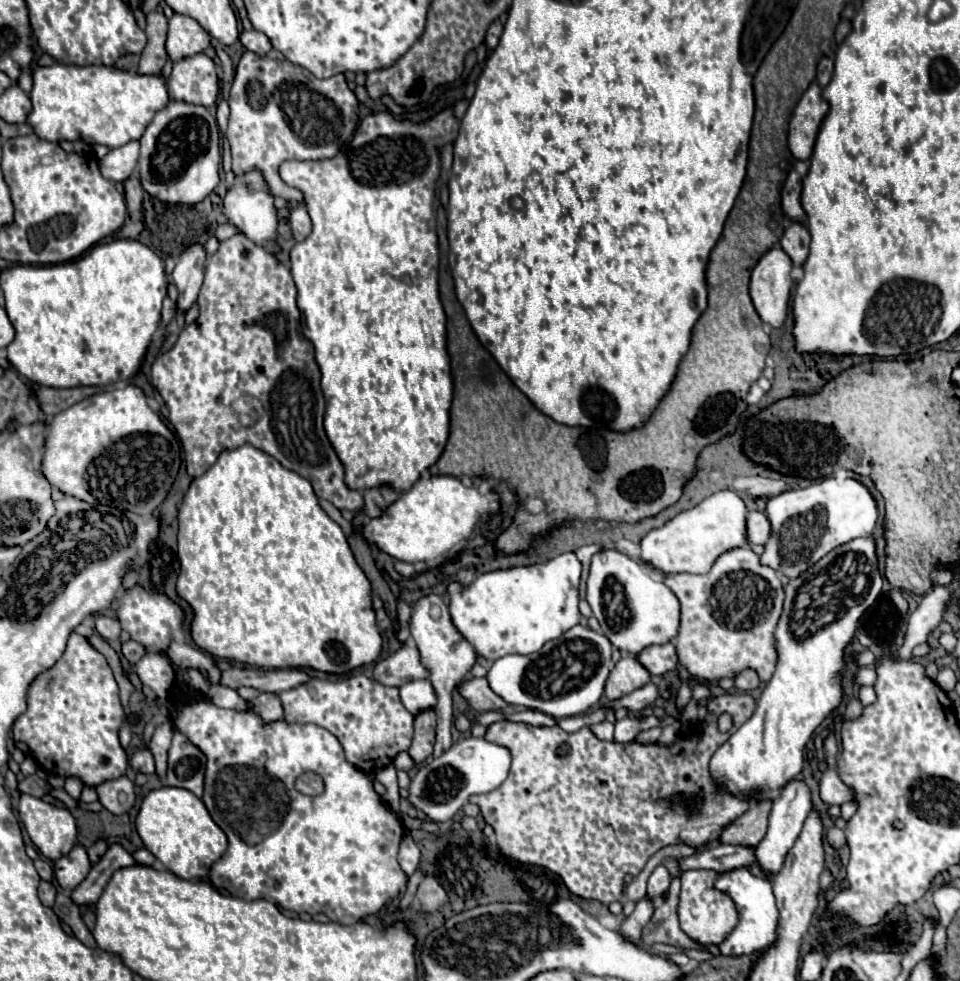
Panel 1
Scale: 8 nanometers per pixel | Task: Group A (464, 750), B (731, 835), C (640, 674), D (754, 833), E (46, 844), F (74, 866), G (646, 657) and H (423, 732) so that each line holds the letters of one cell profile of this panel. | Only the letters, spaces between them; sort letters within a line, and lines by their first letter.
A
B D
C
E
F
G
H

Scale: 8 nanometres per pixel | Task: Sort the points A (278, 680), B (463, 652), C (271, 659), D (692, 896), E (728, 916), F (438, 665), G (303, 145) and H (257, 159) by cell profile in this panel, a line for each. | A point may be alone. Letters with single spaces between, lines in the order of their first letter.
A
B F
C
D E
G H

